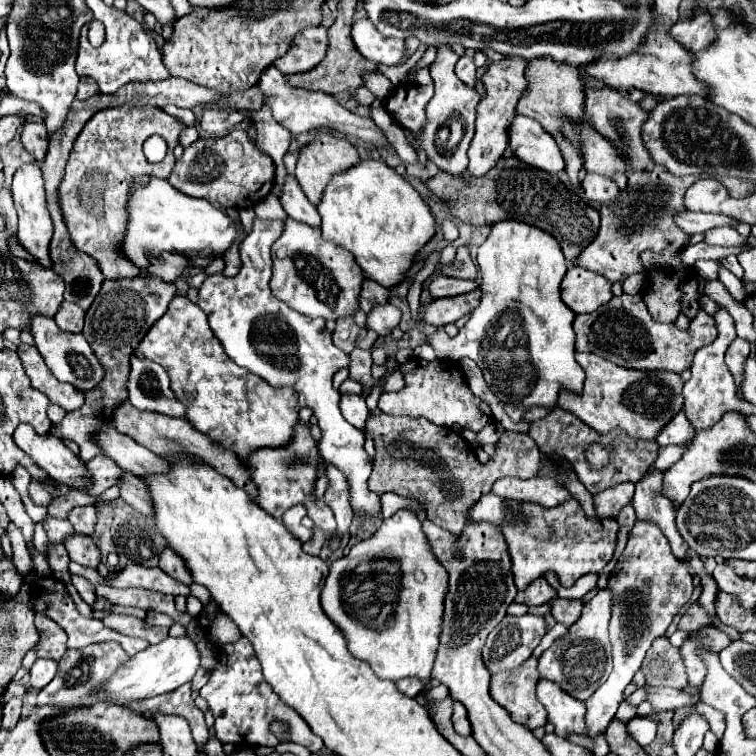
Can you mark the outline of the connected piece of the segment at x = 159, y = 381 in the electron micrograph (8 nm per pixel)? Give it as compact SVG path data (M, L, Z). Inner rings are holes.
M133 355L127 389L131 405L139 411L153 411L169 417L183 417L185 413L185 407L175 399L169 387L167 373L157 363Z

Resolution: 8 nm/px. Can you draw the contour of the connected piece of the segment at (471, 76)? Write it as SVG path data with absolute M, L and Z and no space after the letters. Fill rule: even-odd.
M463 55L463 57L457 61L457 65L455 65L455 75L457 75L463 83L467 83L469 87L473 87L473 85L475 85L475 63L473 63L473 57Z

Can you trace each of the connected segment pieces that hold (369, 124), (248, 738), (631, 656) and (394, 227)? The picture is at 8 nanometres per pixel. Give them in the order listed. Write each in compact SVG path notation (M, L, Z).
M267 67L263 71L263 75L261 75L261 79L259 79L257 85L259 85L261 93L265 95L263 105L267 105L271 109L275 121L279 125L283 125L285 129L289 129L293 135L309 133L309 131L315 131L315 129L329 129L329 131L339 131L339 133L345 133L345 135L359 137L363 141L373 143L375 147L381 147L381 145L387 143L385 135L381 133L381 129L371 119L359 117L357 113L347 111L329 93L307 91L307 89L295 89L295 87L291 87L287 83L285 75L279 69L275 69L275 67Z
M241 637L235 645L219 645L219 661L211 671L209 681L201 687L201 697L209 703L209 709L215 715L215 735L221 743L237 743L249 747L275 747L281 743L279 737L271 733L271 723L279 721L287 725L289 741L293 743L323 743L309 725L291 709L279 695L271 689L271 685L263 679L261 665L255 657L255 651L247 637Z
M635 521L633 529L629 531L629 541L617 559L617 567L611 573L607 587L613 593L609 621L609 641L613 645L613 671L605 685L601 685L593 693L593 697L585 701L585 721L591 739L609 727L619 703L623 701L623 689L639 671L641 661L649 651L651 643L657 637L665 635L673 617L691 599L693 575L689 565L685 565L671 553L669 541L667 537L663 537L657 525L647 521Z
M367 159L335 175L327 185L317 211L323 217L323 239L351 251L363 273L383 287L393 287L411 269L417 253L435 235L429 205L413 185L387 163Z

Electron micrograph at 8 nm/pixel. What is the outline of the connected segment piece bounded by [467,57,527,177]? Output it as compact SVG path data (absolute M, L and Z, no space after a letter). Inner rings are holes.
M505 57L497 63L491 63L487 67L485 75L481 77L481 83L485 87L485 97L479 101L477 129L475 129L475 137L467 151L467 155L469 155L467 171L475 177L485 175L509 147L509 127L517 115L515 107L517 107L519 97L527 91L525 67L527 67L527 61L523 61L523 57Z

